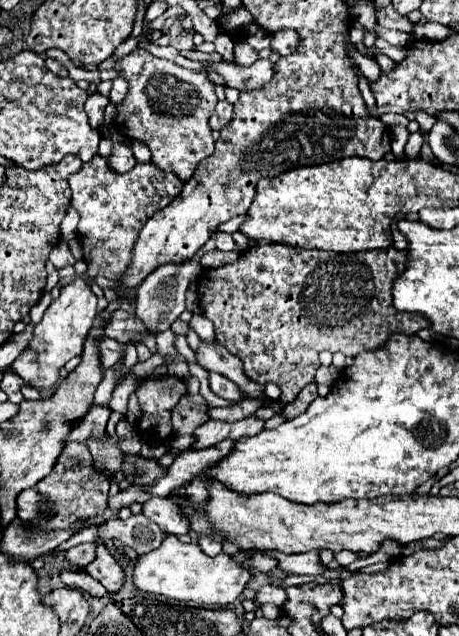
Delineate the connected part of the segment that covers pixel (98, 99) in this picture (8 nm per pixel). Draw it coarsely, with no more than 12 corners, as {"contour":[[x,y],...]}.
{"contour":[[91,94],[85,102],[89,122],[95,130],[103,124],[109,98]]}

